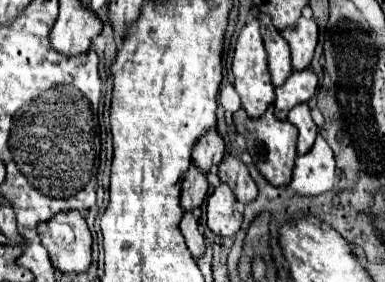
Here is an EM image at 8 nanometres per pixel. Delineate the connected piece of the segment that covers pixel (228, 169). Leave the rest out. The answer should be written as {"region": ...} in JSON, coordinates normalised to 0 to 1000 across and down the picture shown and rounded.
{"region":[[[587,550],[587,564],[571,578],[566,592],[566,621],[571,635],[587,635],[613,691],[613,706],[639,727],[655,720],[670,699],[670,663],[660,649],[660,635],[644,613],[644,592],[603,550]]]}

